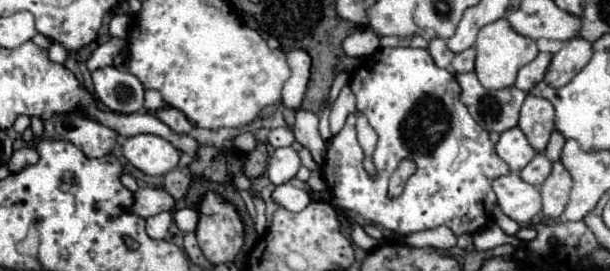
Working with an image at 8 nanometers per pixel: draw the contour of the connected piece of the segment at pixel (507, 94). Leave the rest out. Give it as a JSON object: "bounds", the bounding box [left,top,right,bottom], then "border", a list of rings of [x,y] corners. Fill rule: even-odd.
{"bounds":[455,73,527,133],"border":[[[455,73],[455,79],[461,87],[461,103],[483,129],[503,133],[517,125],[519,109],[527,97],[525,91],[517,87],[487,91],[475,73]]]}

